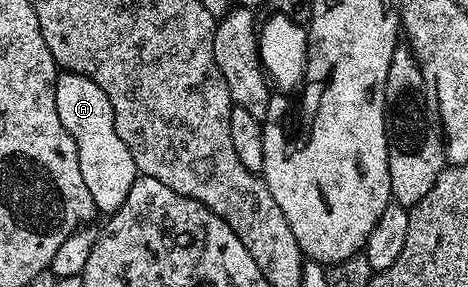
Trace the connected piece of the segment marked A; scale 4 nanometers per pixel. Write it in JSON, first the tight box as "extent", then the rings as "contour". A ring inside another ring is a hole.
{"extent":[56,71,140,213],"contour":[[[71,71],[59,74],[56,81],[56,113],[60,113],[60,125],[64,125],[72,141],[76,141],[80,173],[84,176],[84,185],[88,185],[88,193],[92,193],[95,208],[105,213],[118,211],[140,172],[132,161],[132,153],[128,153],[128,145],[124,145],[124,141],[120,141],[120,133],[116,133],[108,93],[104,93],[104,89],[100,89],[100,85],[86,75]]]}

